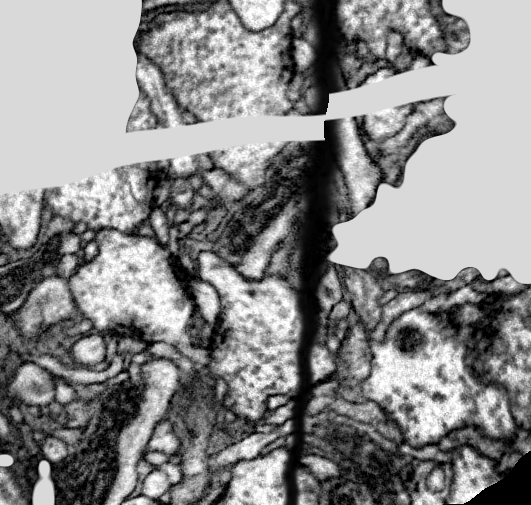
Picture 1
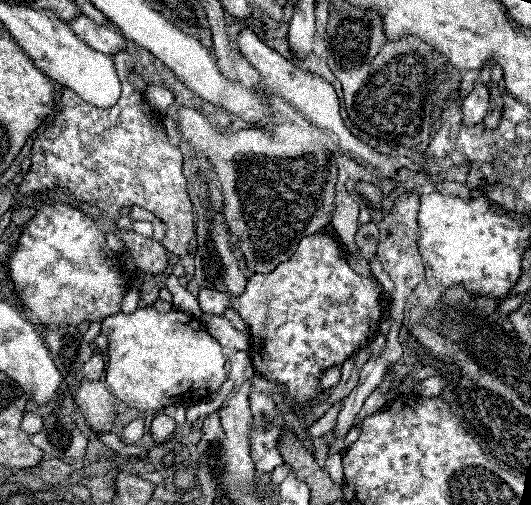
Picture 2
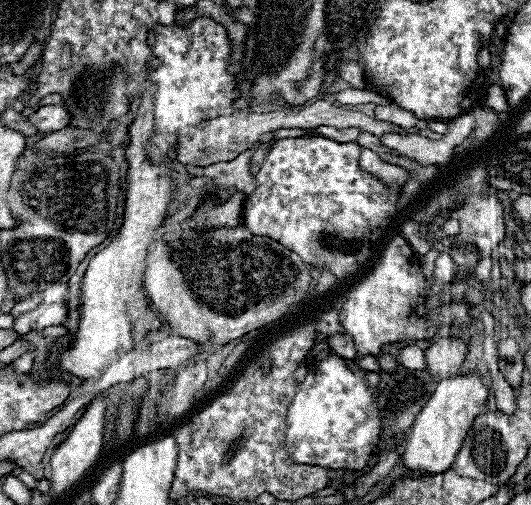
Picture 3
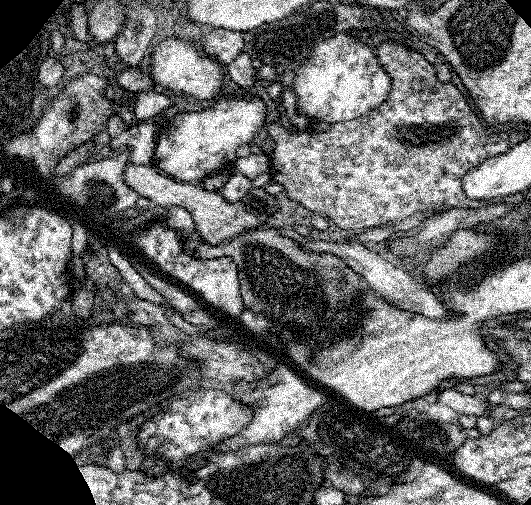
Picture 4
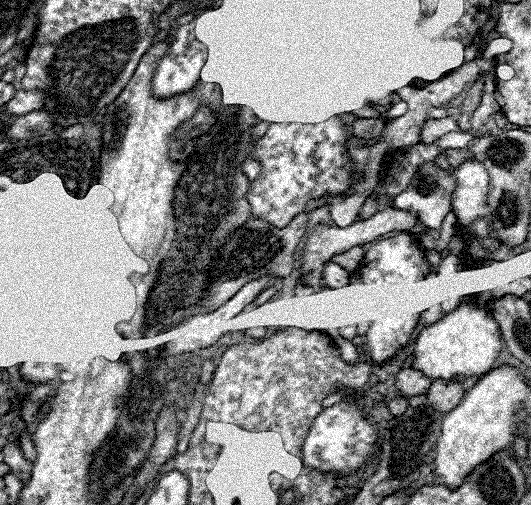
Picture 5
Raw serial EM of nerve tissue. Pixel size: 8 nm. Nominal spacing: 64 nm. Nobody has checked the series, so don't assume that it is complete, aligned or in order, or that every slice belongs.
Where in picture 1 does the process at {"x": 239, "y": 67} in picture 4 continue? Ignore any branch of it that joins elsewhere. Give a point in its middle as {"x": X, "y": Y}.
{"x": 64, "y": 268}

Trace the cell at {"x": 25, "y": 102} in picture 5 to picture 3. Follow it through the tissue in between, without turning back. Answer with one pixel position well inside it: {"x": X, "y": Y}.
{"x": 50, "y": 117}

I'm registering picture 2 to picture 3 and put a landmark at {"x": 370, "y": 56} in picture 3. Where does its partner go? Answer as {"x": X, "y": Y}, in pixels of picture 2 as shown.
{"x": 427, "y": 416}

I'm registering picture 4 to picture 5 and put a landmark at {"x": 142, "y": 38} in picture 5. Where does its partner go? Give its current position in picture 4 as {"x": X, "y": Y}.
{"x": 209, "y": 466}

